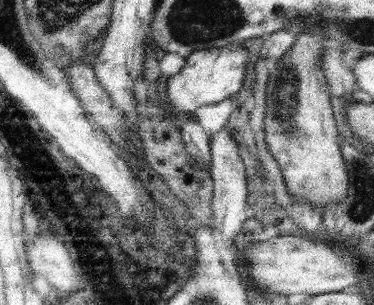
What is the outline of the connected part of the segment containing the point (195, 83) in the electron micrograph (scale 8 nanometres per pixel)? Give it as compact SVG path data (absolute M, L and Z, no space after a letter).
M227 44L190 53L183 67L167 79L166 95L173 111L190 113L198 107L212 105L234 95L241 87L247 58L247 50L241 44Z

